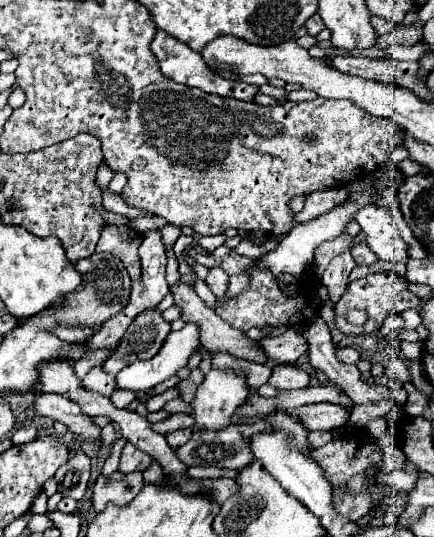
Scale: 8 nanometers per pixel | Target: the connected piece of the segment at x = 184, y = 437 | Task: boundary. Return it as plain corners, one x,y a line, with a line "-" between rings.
178,429
178,431
172,431
172,433
168,433
166,435
166,439
168,439
168,443
170,443
170,447
180,447
180,445
184,445
186,441
188,441
188,437
192,435
192,429

